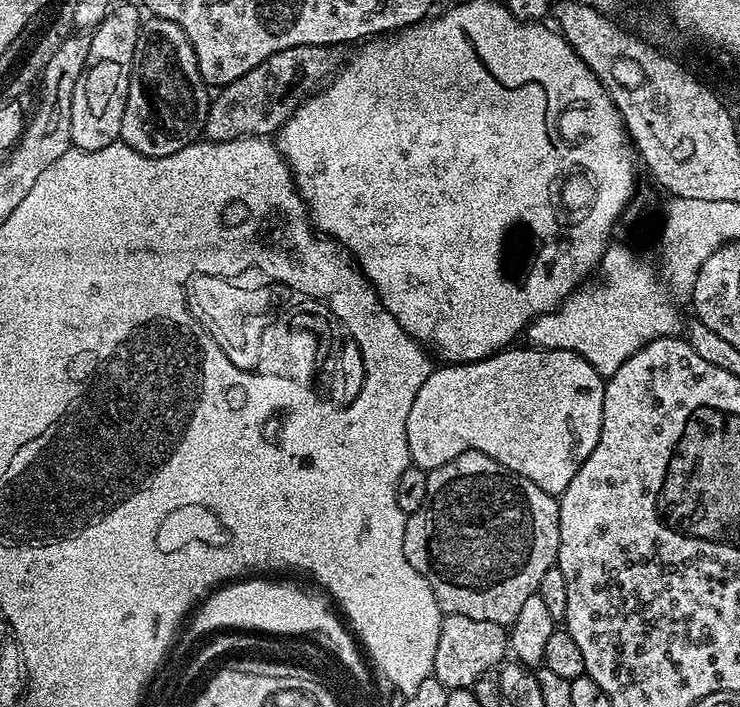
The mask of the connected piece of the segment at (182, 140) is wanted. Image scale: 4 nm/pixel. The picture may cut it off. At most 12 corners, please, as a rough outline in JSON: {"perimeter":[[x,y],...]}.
{"perimeter":[[140,26],[122,143],[147,156],[201,139],[210,88],[186,34]]}

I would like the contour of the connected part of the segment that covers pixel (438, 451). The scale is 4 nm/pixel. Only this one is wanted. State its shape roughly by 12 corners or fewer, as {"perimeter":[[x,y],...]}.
{"perimeter":[[509,346],[422,382],[406,442],[481,452],[559,497],[598,446],[605,381]]}

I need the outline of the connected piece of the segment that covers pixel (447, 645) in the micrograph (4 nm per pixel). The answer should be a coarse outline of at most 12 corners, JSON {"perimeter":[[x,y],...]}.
{"perimeter":[[445,615],[432,675],[472,688],[510,652],[505,625]]}

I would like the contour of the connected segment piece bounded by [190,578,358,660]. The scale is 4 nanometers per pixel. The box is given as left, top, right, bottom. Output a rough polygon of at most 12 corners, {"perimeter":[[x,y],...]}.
{"perimeter":[[276,578],[209,592],[194,631],[319,634],[354,660],[329,601]]}

